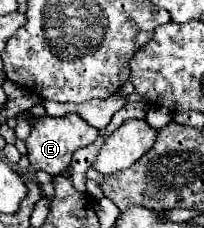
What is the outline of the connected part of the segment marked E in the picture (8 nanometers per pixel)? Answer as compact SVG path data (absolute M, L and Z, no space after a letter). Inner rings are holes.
M64 114L60 118L52 118L52 116L44 116L38 118L32 126L30 136L26 138L26 148L28 148L28 158L34 170L44 170L50 176L60 176L62 172L68 170L70 162L72 162L72 154L88 144L92 144L98 138L98 130L94 126L90 126L84 118L80 118L78 114Z

